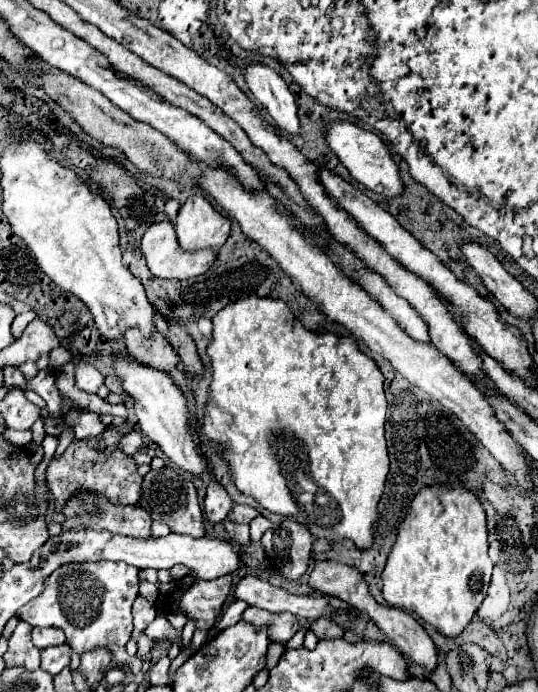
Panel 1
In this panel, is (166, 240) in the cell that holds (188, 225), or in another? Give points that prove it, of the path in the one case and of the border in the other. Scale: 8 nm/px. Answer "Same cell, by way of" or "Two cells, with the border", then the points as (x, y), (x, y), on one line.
Two cells, with the border (175, 224), (179, 245), (185, 251), (196, 251), (211, 248), (212, 250), (215, 250), (218, 253)

